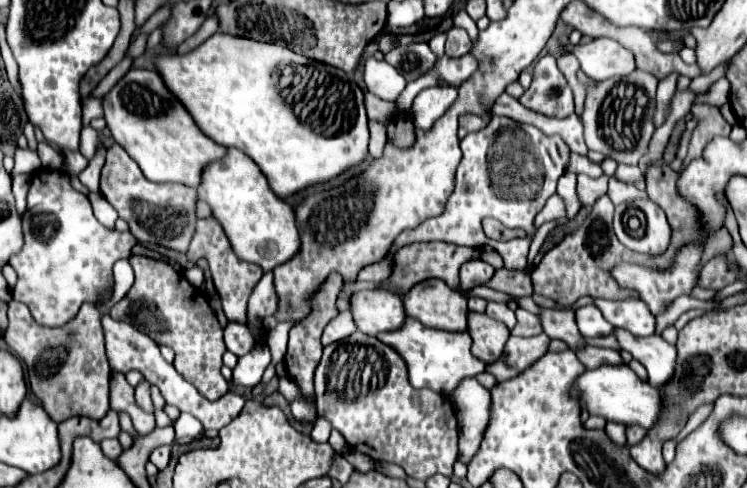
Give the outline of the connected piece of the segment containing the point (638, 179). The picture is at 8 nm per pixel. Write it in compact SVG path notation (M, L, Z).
M619 166L617 168L617 174L615 174L621 182L627 182L627 184L635 184L635 186L639 186L641 190L645 188L645 178L643 178L643 174L641 174L641 170L637 168L637 166Z

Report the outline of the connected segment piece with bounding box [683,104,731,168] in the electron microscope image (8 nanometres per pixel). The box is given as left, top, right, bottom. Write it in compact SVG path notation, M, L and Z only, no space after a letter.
M693 104L691 114L697 120L697 128L691 134L689 152L687 152L687 158L683 160L683 168L691 160L695 160L695 158L699 158L703 154L705 146L713 140L713 136L729 136L729 132L731 132L731 124L721 116L717 106Z

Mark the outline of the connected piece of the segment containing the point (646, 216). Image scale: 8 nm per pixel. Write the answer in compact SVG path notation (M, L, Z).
M635 200L615 206L615 234L619 242L643 254L663 254L671 240L665 212L651 200Z

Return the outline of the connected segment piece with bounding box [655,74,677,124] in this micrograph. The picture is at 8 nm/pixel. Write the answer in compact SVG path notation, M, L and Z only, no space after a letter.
M671 74L659 81L657 87L657 114L655 114L655 122L661 124L667 112L667 106L675 94L675 86L677 86L677 74Z

